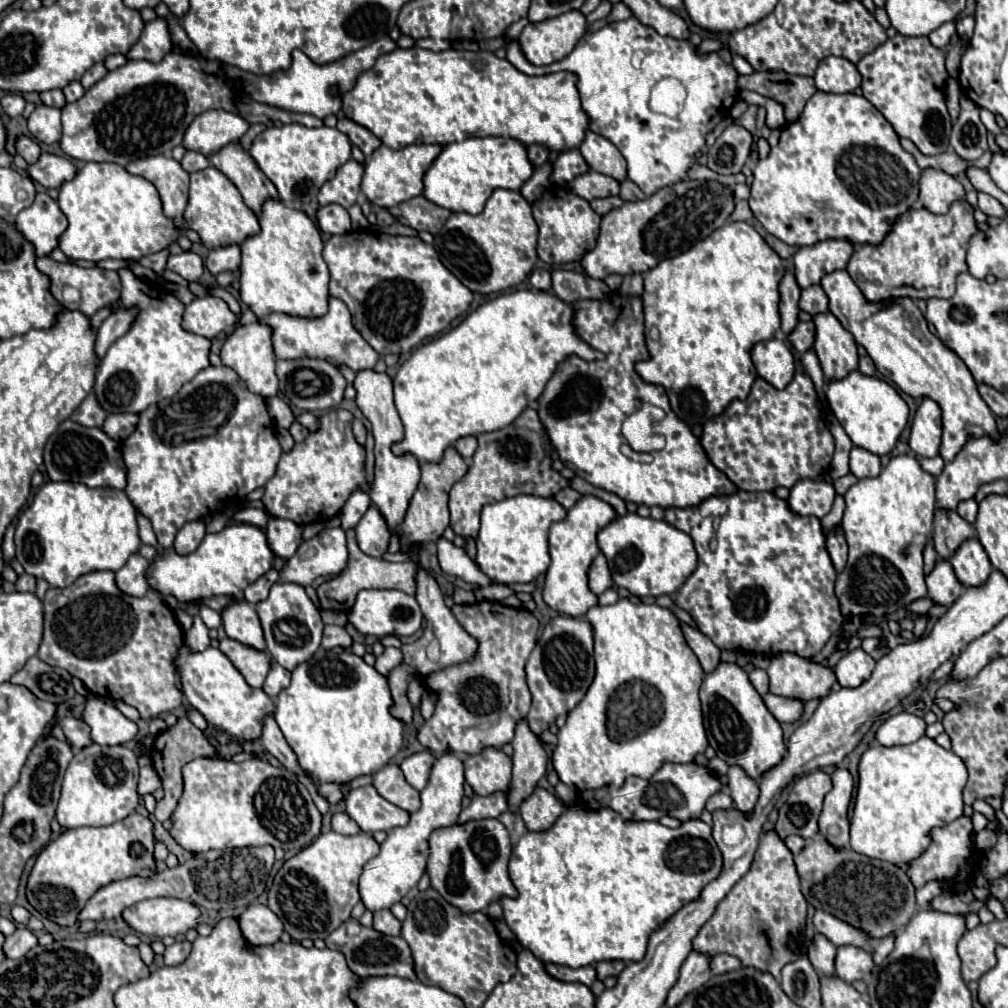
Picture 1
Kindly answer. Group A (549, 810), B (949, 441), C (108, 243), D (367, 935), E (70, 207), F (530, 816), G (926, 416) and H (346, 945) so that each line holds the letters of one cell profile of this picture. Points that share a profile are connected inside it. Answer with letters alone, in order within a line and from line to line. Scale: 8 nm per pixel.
A F
B
C E
D H
G

